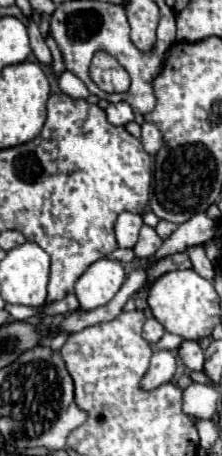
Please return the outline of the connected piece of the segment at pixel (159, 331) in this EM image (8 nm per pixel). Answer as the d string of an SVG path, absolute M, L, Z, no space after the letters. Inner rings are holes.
M147 317L147 319L145 319L145 325L143 325L143 339L145 339L147 343L159 341L163 333L165 333L165 329L163 329L163 325L161 325L155 317Z

